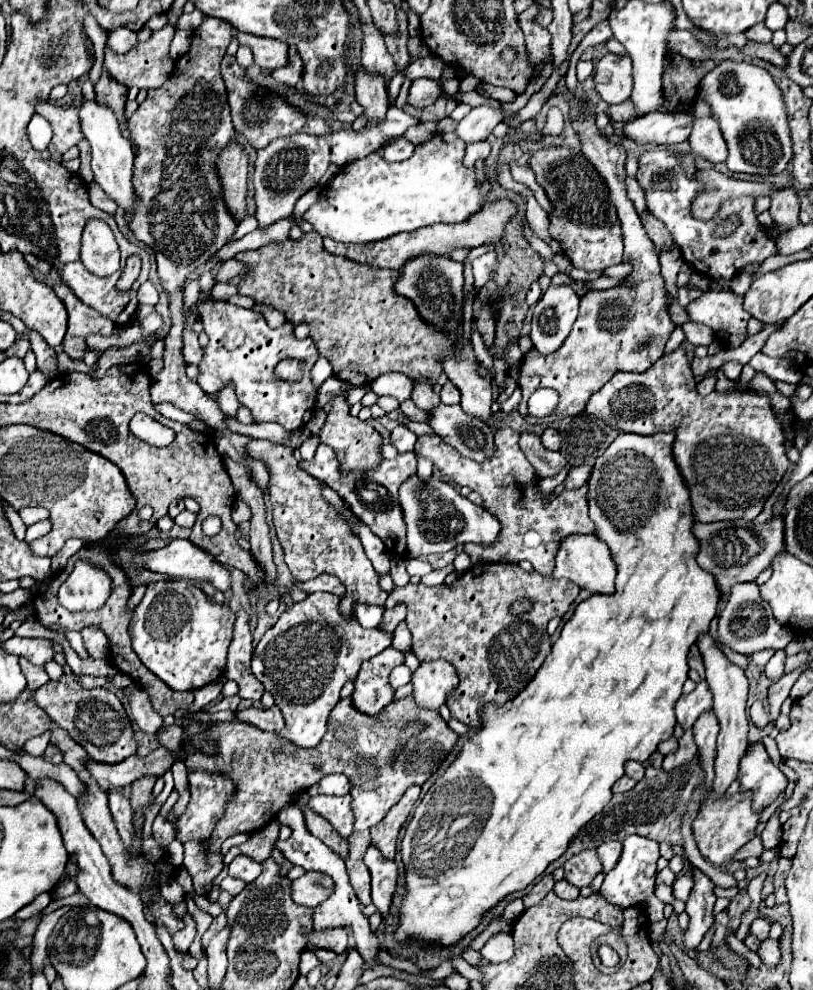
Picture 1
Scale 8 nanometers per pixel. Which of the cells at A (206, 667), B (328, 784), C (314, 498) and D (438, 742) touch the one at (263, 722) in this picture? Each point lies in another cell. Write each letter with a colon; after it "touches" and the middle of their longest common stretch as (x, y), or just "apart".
A: apart
B: apart
C: apart
D: touches (257, 727)

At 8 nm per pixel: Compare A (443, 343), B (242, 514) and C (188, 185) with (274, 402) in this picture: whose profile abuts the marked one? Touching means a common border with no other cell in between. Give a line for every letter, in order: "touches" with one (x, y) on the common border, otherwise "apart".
A: touches (315, 344)
B: apart
C: touches (205, 391)

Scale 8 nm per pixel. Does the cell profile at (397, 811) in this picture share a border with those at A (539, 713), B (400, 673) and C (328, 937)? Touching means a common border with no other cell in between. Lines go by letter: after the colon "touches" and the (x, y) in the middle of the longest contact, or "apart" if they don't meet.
A: touches (410, 815)
B: apart
C: apart

